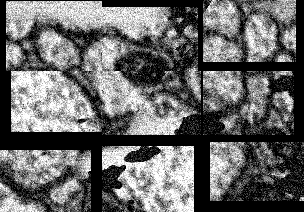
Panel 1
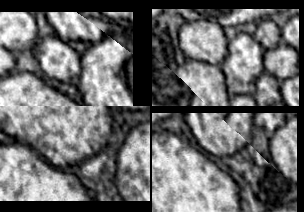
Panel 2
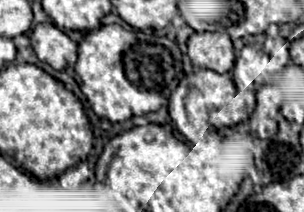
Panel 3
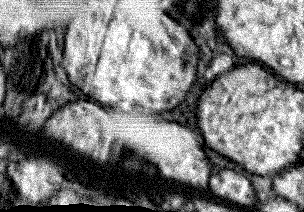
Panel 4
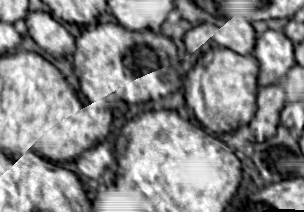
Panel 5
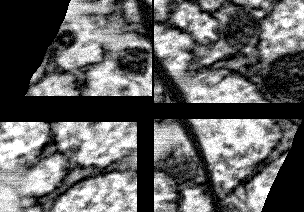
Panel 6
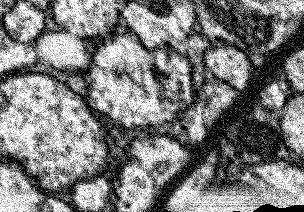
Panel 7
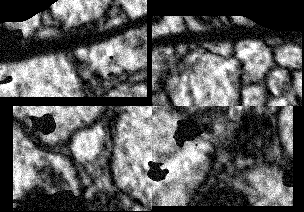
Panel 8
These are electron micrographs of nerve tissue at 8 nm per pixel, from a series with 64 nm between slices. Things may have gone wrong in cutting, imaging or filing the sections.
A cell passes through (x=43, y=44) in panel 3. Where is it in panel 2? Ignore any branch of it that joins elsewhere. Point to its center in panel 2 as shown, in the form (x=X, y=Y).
(x=61, y=62)

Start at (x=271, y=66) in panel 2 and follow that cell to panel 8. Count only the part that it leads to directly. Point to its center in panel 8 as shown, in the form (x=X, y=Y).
(x=290, y=56)

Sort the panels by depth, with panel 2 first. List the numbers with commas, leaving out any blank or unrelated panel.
2, 4, 3, 1, 5, 6, 7, 8

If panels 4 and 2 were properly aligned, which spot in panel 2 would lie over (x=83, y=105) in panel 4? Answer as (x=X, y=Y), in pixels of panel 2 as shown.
(x=216, y=148)

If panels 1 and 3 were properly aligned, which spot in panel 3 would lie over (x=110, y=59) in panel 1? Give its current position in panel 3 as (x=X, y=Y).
(x=115, y=48)

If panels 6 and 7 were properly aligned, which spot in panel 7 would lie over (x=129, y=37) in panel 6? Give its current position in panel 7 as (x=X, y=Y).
(x=188, y=64)

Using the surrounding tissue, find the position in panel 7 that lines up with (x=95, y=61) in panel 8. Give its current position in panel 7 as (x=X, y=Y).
(x=118, y=112)

